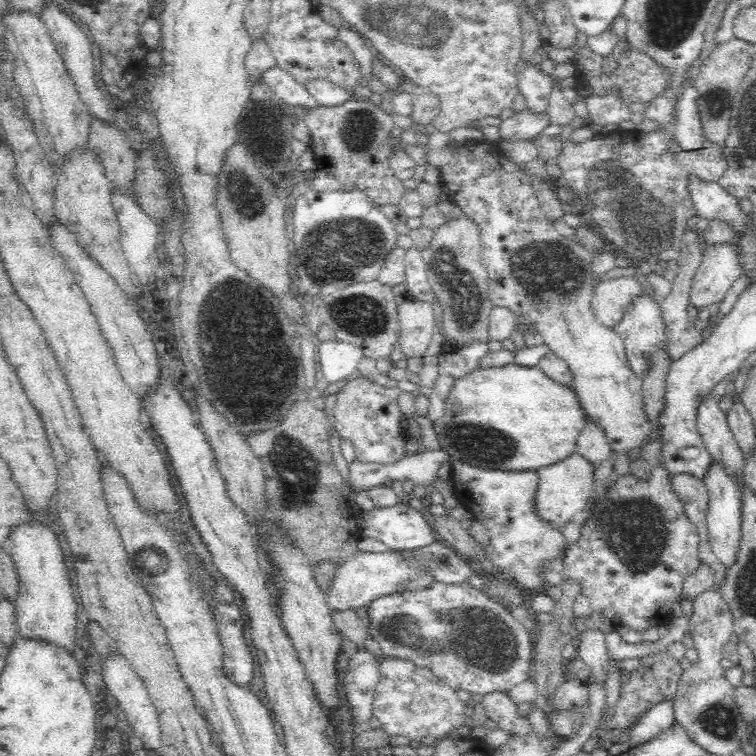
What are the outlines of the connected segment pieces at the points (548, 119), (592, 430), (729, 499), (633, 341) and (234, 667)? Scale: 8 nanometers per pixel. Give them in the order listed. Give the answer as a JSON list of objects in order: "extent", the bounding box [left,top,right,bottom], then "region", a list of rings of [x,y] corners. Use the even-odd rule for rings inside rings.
[{"extent":[498,106,552,140],"region":[[[527,106],[512,117],[504,119],[498,128],[500,128],[501,139],[524,138],[531,140],[552,123],[552,115],[550,115],[548,107],[537,111]]]},{"extent":[576,414,610,464],"region":[[[585,414],[582,428],[576,439],[576,448],[578,453],[587,456],[588,459],[594,461],[594,464],[606,459],[610,452],[606,427],[600,421]]]},{"extent":[703,462,740,571],"region":[[[712,462],[711,472],[707,474],[707,478],[703,482],[706,484],[709,497],[705,525],[710,537],[710,546],[716,558],[720,560],[720,564],[728,571],[738,562],[740,551],[740,493],[738,493],[736,485],[726,479],[715,462]]]},{"extent":[613,296,665,375],"region":[[[644,296],[628,306],[620,322],[613,327],[624,345],[627,365],[634,374],[641,375],[652,349],[665,346],[665,332],[659,305]]]},{"extent":[214,603,254,688],"region":[[[219,603],[214,612],[216,629],[224,647],[224,669],[233,681],[247,688],[254,680],[254,654],[244,638],[242,608]]]}]

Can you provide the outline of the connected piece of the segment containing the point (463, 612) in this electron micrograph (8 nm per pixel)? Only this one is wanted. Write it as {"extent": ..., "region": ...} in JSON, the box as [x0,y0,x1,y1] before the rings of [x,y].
{"extent":[367,581,533,696],"region":[[[438,581],[424,592],[404,592],[383,596],[367,605],[372,621],[369,633],[381,646],[383,657],[411,662],[418,668],[431,672],[446,686],[466,690],[476,696],[505,693],[513,686],[530,678],[533,636],[516,621],[506,608],[470,583],[446,584]]]}

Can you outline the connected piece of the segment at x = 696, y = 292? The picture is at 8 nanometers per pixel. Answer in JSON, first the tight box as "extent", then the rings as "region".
{"extent":[690,244,741,308],"region":[[[729,244],[703,249],[701,263],[692,277],[690,306],[706,308],[720,304],[741,271]]]}

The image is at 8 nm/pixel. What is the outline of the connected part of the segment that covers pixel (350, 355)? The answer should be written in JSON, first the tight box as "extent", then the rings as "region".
{"extent":[317,338,364,384],"region":[[[337,338],[322,341],[317,355],[318,368],[332,384],[351,380],[358,374],[358,364],[364,357],[363,350],[353,344]]]}

